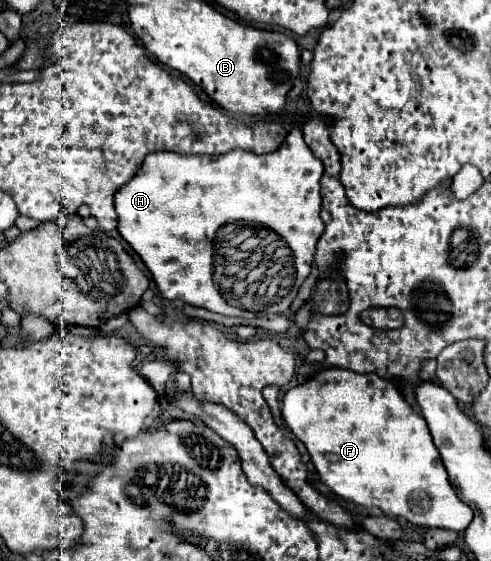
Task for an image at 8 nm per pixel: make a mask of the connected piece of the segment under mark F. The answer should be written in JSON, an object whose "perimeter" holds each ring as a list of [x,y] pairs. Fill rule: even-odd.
{"perimeter":[[[326,369],[312,375],[304,385],[286,391],[282,399],[282,417],[292,433],[306,445],[320,479],[342,499],[354,501],[366,509],[378,507],[390,517],[402,517],[412,525],[426,529],[464,531],[472,521],[472,511],[452,489],[440,453],[430,439],[428,425],[386,379],[374,373],[354,373]]]}

